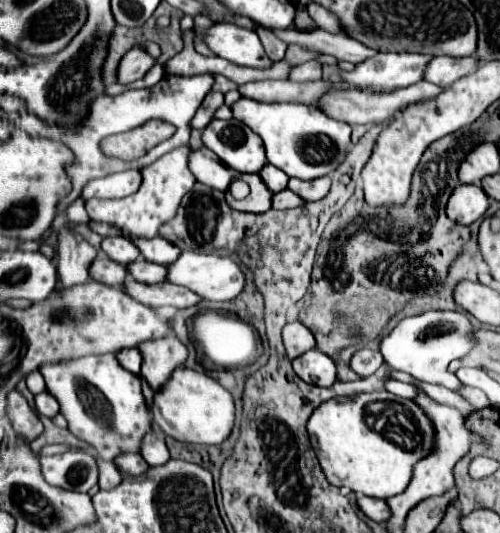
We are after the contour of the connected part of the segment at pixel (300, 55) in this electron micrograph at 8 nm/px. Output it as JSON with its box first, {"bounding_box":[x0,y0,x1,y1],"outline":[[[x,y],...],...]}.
{"bounding_box":[286,45,320,65],"outline":[[[290,45],[286,51],[286,59],[292,65],[302,65],[302,63],[316,59],[316,57],[320,57],[320,53],[310,53],[310,49],[302,49],[302,45]]]}

